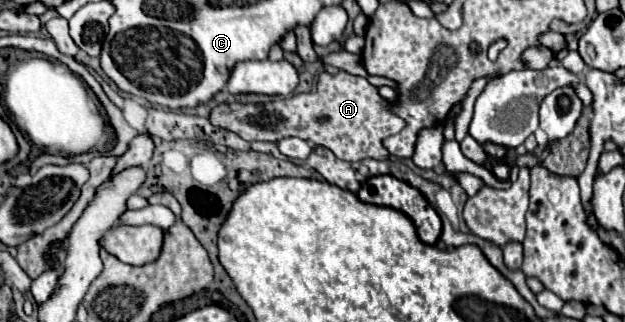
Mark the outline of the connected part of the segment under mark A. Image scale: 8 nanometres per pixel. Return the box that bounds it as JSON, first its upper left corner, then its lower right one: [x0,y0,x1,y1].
[209,70,405,162]

